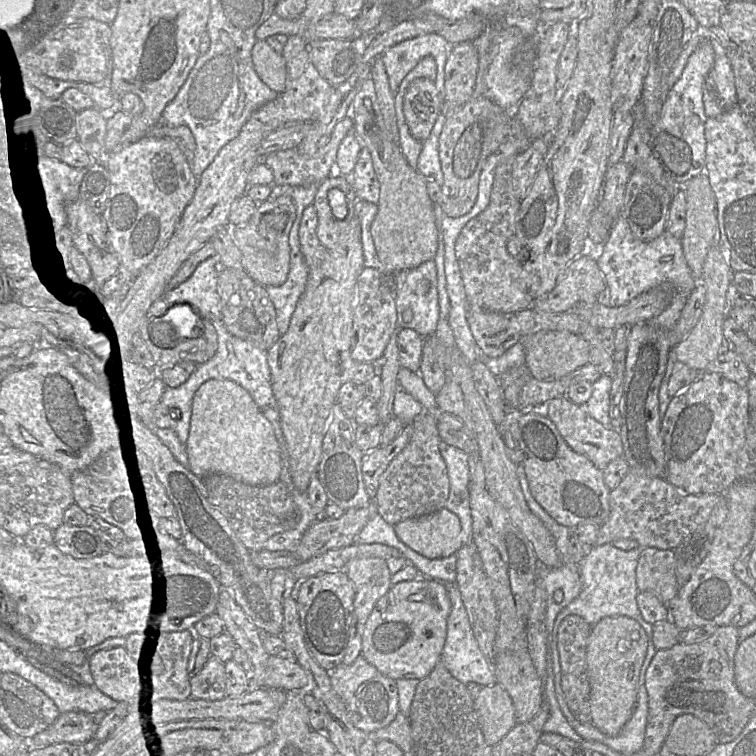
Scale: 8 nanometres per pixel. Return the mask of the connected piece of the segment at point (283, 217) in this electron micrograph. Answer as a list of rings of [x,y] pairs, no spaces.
[[[288,195],[259,203],[250,220],[244,225],[232,227],[234,241],[242,254],[245,272],[263,286],[280,286],[290,269],[289,234],[296,218],[296,205]]]

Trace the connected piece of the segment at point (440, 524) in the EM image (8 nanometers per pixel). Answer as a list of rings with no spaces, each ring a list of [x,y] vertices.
[[[444,507],[394,525],[394,531],[403,543],[430,559],[456,553],[463,545],[461,530],[457,515]]]

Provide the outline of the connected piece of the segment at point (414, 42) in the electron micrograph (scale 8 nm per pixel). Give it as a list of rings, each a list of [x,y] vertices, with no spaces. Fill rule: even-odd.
[[[434,32],[404,40],[388,48],[381,58],[385,66],[391,90],[396,92],[403,79],[417,66],[417,64],[424,57],[431,56],[434,58],[437,66],[437,73],[434,82],[440,93],[440,100],[442,103],[445,96],[445,65],[452,47],[453,45],[450,42]]]

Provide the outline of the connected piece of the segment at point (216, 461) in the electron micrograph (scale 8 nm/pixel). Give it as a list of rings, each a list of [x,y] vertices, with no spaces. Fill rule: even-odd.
[[[210,379],[198,388],[186,448],[190,471],[199,478],[222,474],[251,486],[279,481],[281,454],[272,425],[249,392],[232,380]]]

